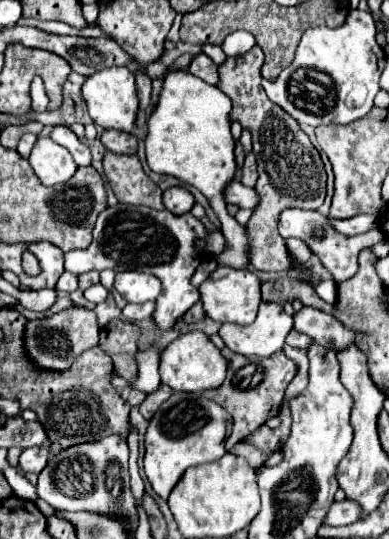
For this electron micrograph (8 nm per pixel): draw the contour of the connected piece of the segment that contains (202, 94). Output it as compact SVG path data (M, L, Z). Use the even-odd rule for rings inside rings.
M172 72L164 78L164 86L160 92L160 100L150 114L148 120L148 136L146 136L146 162L152 172L168 174L184 184L200 190L212 210L216 212L222 234L226 238L226 248L218 256L220 266L246 268L248 264L248 238L244 226L240 226L234 216L226 210L224 190L230 180L236 176L236 160L234 160L234 138L230 132L230 98L218 90L216 86L206 84L204 80L192 76L190 72Z

